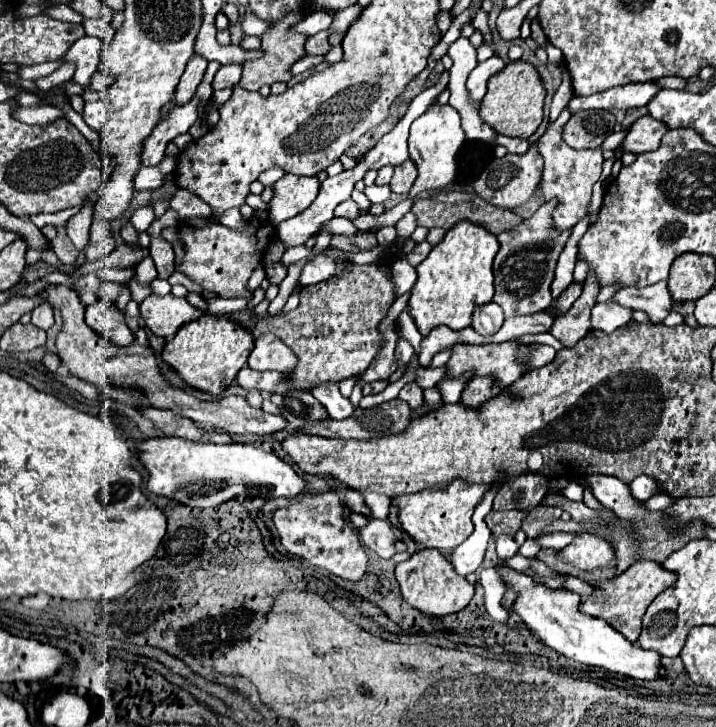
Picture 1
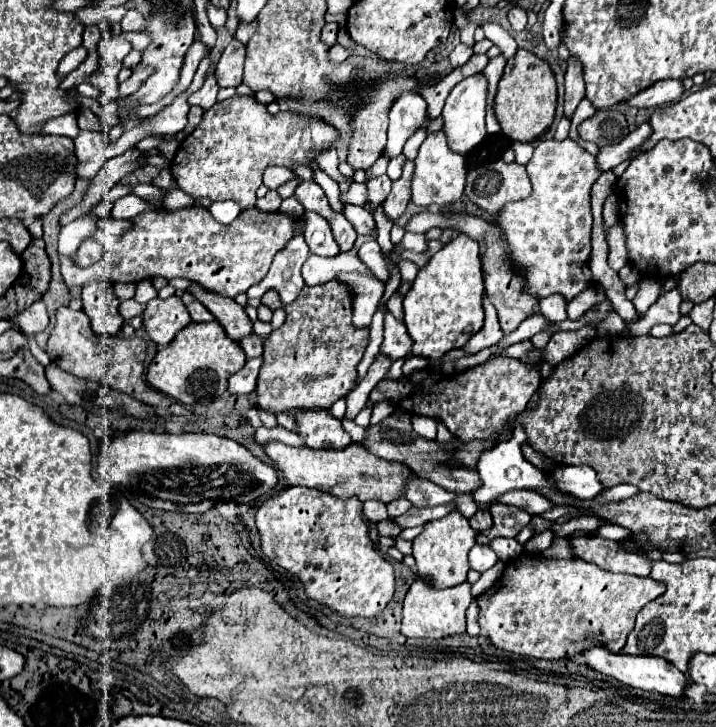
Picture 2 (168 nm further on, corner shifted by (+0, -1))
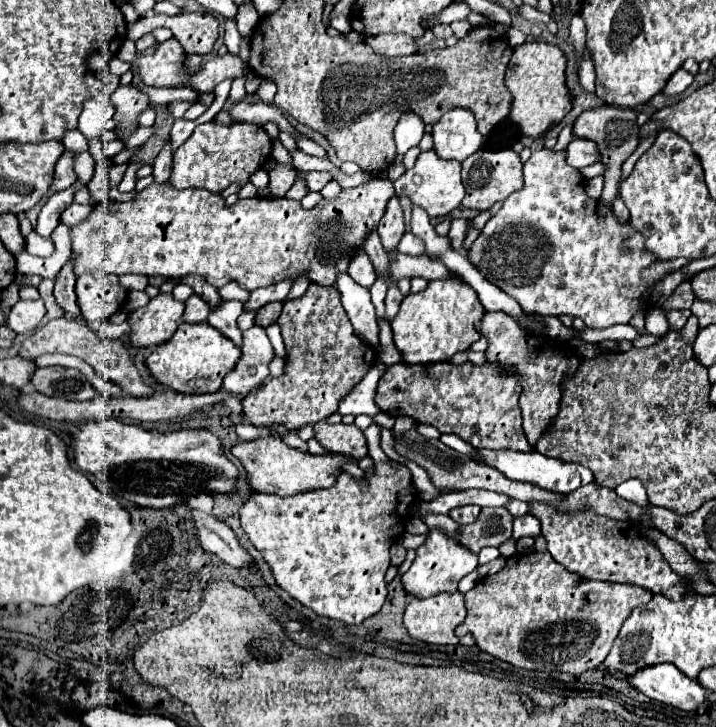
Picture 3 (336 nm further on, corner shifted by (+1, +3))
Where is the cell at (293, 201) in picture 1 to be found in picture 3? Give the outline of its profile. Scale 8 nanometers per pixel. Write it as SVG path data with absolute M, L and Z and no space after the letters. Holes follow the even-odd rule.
M358 247L358 251L354 251L354 259L350 259L348 275L364 287L370 287L374 283L374 277L376 277L374 267L372 267L370 259L366 259L366 251L362 247Z

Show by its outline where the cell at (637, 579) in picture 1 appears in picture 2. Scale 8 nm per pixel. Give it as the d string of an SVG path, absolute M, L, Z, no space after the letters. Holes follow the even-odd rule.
M525 553L509 561L495 585L477 597L477 621L497 649L535 659L567 661L595 645L603 645L611 653L619 653L635 625L635 615L661 593L663 583L655 583L651 577L641 579L623 573L607 573L581 559L547 559L543 555Z

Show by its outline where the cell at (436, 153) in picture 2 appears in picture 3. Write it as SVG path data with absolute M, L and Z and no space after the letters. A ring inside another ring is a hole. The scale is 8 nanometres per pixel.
M434 149L420 153L418 161L412 169L406 169L406 173L394 181L396 191L402 191L410 201L418 207L422 207L430 217L444 217L452 209L456 209L464 197L464 185L460 179L460 163L454 163L454 159L438 159L434 155Z

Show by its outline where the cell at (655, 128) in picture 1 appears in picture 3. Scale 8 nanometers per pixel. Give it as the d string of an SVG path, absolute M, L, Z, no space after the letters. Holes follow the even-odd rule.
M572 139L572 143L566 147L566 161L576 169L594 165L596 161L600 161L596 143L590 139Z

